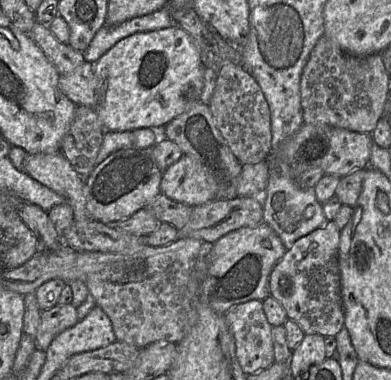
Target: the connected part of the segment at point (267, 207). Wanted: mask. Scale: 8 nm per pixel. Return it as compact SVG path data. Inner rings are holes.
M270 168L266 199L263 207L262 223L271 227L281 239L286 250L289 250L294 242L311 233L327 222L322 204L317 200L314 187L303 189L296 183L296 178L282 176L279 170ZM308 205L314 206L314 215L305 217L305 209Z

